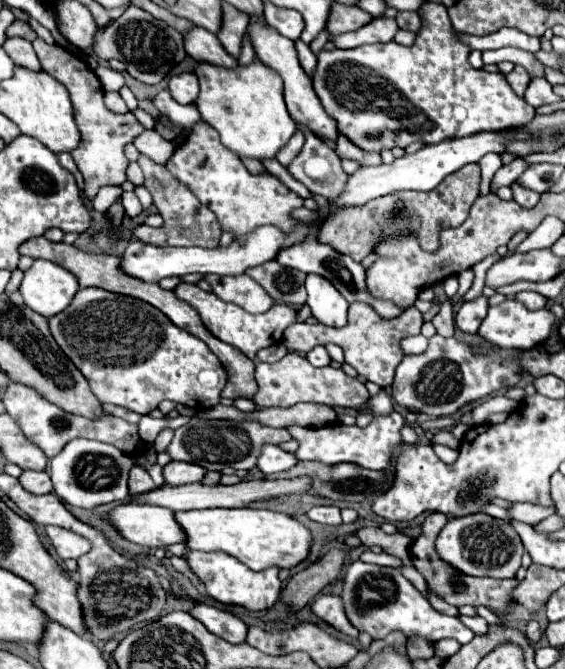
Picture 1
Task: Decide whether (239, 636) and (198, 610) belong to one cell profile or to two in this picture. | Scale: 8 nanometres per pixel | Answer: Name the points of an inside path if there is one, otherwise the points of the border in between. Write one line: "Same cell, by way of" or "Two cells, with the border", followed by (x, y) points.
Same cell, by way of (231, 621)

